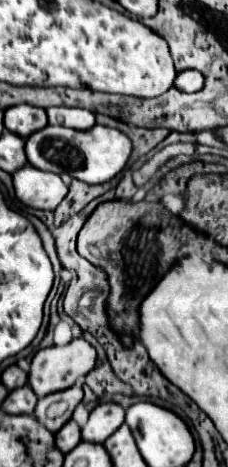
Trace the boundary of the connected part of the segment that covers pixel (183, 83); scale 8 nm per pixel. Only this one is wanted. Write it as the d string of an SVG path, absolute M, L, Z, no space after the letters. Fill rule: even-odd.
M186 69L186 71L178 73L174 85L184 93L194 93L194 91L200 91L204 87L204 75L196 69Z

